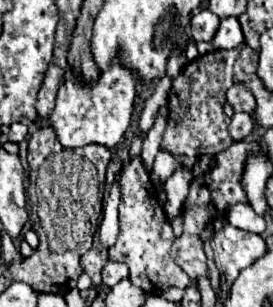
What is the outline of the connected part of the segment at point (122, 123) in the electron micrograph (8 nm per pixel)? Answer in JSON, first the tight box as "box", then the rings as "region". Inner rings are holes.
{"box":[38,62,136,148],"region":[[[112,62],[112,66],[100,74],[94,88],[88,88],[88,84],[78,82],[76,76],[72,76],[72,70],[66,70],[66,80],[58,90],[56,108],[52,116],[46,120],[38,118],[38,122],[44,126],[54,126],[56,136],[64,148],[82,148],[86,144],[104,144],[112,148],[124,138],[124,132],[128,130],[134,100],[136,100],[134,76],[120,62]]]}

